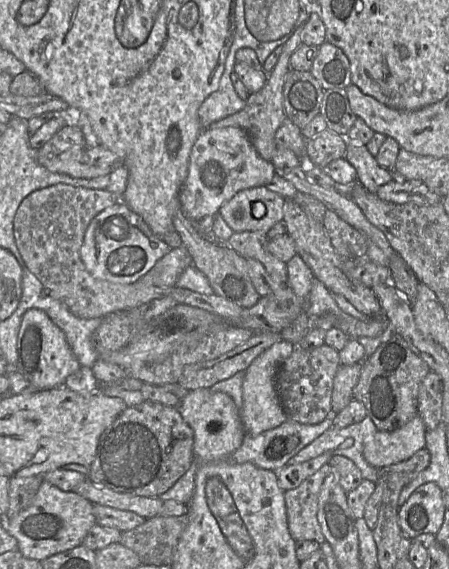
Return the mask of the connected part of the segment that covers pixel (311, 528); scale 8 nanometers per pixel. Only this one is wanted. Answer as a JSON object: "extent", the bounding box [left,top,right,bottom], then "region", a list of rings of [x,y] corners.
{"extent":[284,464,331,545],"region":[[[326,464],[297,488],[284,492],[289,532],[295,541],[315,540],[320,545],[326,541],[317,513],[321,487],[331,470]]]}

